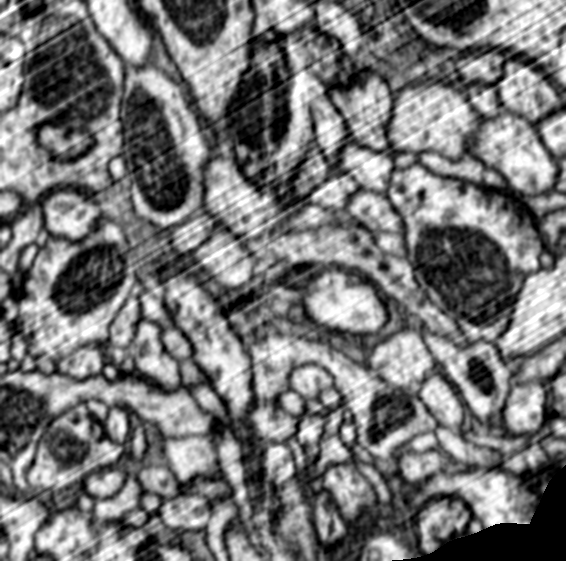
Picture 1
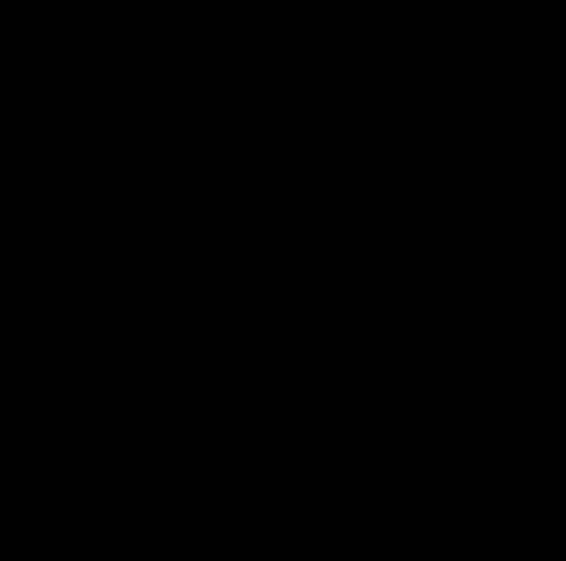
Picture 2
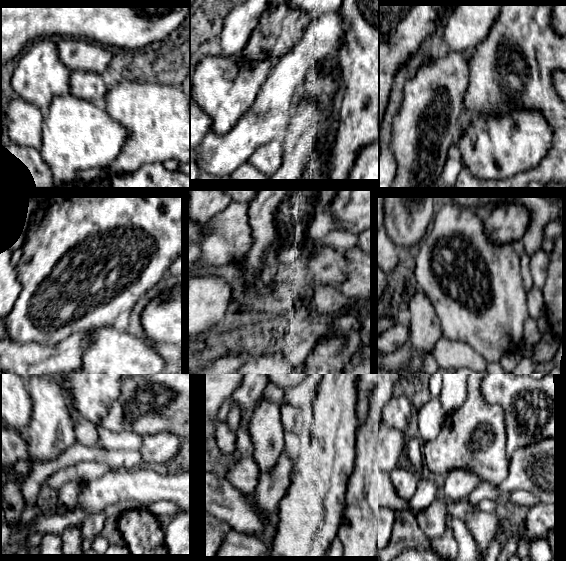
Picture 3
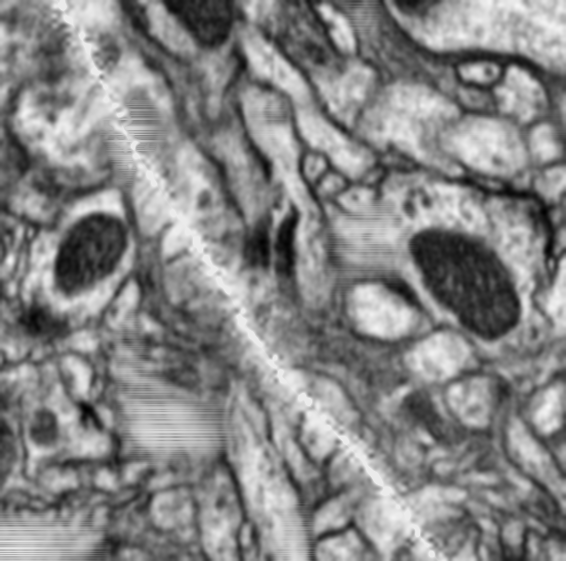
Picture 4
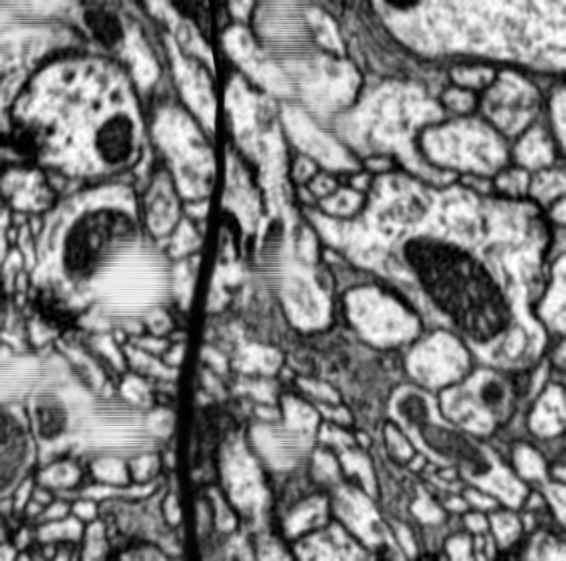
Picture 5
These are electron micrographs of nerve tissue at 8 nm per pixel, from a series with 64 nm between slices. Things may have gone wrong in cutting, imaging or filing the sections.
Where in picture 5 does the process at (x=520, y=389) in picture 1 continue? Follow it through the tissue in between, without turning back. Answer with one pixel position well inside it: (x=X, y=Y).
(x=547, y=415)

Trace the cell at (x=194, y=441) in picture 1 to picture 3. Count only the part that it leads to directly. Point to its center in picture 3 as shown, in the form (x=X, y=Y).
(x=385, y=450)

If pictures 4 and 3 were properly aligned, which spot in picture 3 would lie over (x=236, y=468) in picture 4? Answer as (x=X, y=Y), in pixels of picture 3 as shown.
(x=343, y=477)

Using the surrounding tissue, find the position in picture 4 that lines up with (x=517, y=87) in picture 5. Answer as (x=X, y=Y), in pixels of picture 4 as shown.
(x=520, y=82)

